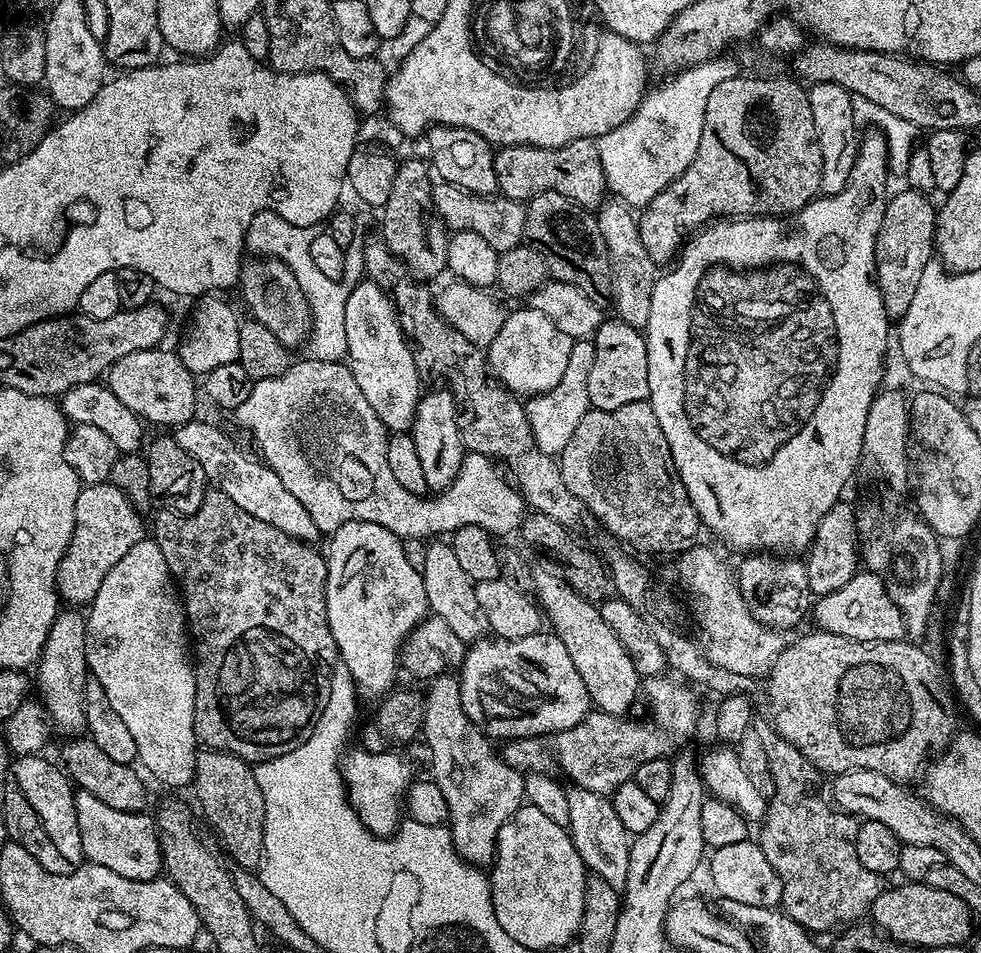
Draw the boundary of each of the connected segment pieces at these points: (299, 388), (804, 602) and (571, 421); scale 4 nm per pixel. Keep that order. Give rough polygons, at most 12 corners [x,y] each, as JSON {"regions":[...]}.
{"regions":[[[303,358],[234,419],[331,534],[515,533],[526,500],[465,451],[415,496],[347,363]],[[748,554],[736,572],[746,610],[768,628],[810,612],[800,558]],[[595,343],[572,345],[554,390],[524,404],[537,452],[555,457],[592,407]]]}

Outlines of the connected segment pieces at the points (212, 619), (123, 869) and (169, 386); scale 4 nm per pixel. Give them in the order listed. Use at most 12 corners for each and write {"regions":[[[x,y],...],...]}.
{"regions":[[[209,487],[150,524],[194,730],[290,754],[330,698],[328,562]],[[75,793],[84,859],[154,880],[156,821]],[[157,346],[118,358],[106,383],[149,425],[197,415],[198,380]]]}

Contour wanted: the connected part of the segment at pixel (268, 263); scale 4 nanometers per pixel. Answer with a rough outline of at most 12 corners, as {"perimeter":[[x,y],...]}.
{"perimeter":[[252,258],[238,288],[251,319],[290,350],[312,311],[282,261]]}

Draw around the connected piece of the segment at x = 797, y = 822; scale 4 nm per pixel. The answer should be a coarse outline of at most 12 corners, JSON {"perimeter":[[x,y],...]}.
{"perimeter":[[755,725],[774,778],[758,843],[779,907],[809,933],[856,922],[882,878],[857,817],[817,769]]}

